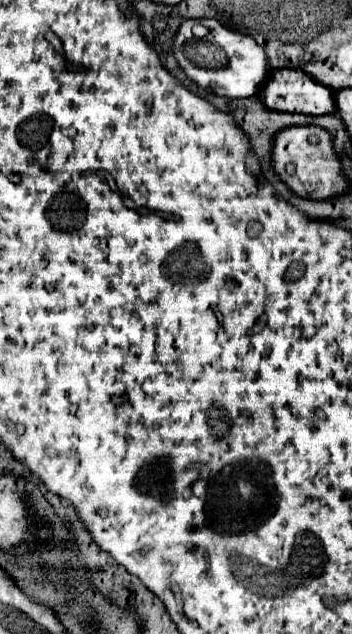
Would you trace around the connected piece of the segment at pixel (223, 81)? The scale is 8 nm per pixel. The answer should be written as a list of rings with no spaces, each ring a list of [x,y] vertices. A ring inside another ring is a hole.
[[[191,19],[185,21],[177,33],[177,39],[173,43],[173,53],[181,65],[181,69],[191,77],[199,87],[211,89],[217,95],[231,97],[231,99],[247,99],[255,97],[257,89],[265,85],[269,79],[269,73],[273,71],[269,65],[269,59],[265,57],[265,51],[253,37],[237,33],[225,25],[221,25],[217,19]],[[199,25],[203,25],[203,37],[199,35]]]

